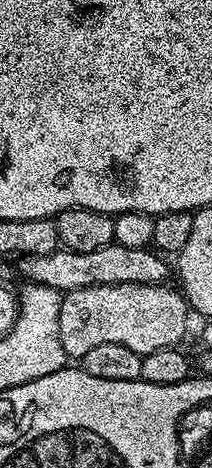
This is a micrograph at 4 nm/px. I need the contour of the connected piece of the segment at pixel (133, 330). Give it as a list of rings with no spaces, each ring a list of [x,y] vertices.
[[[166,283],[114,284],[113,286],[85,286],[66,293],[61,302],[59,337],[67,357],[81,358],[89,354],[89,350],[94,350],[96,346],[102,346],[105,342],[126,346],[129,350],[133,350],[133,354],[141,357],[153,354],[153,350],[176,347],[180,343],[178,340],[187,332],[189,309],[182,291],[175,286],[167,287]]]

